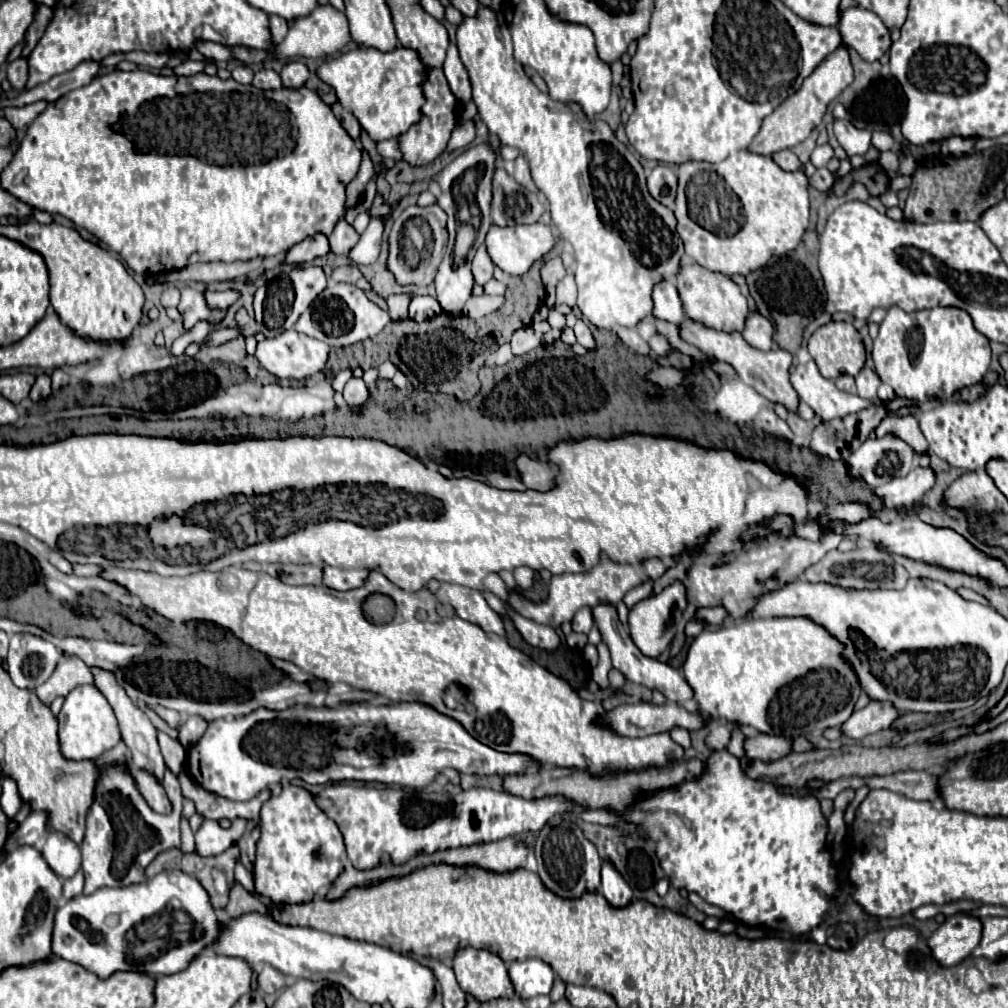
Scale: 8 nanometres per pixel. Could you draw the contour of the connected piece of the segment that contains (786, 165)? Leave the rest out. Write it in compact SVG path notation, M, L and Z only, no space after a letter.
M784 149L784 151L774 153L772 159L774 159L784 171L796 171L796 169L800 169L800 161L798 161L798 157L796 157L790 149Z

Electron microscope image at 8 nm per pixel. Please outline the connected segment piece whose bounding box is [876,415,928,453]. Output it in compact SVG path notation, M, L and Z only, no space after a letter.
M904 415L904 417L884 417L882 423L876 427L876 435L886 435L886 433L894 433L900 435L900 439L904 439L906 443L910 443L916 453L928 453L928 443L918 427L918 421L914 415Z

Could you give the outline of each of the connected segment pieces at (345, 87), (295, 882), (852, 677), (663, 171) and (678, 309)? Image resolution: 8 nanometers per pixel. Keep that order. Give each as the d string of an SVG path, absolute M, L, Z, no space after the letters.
M398 45L394 51L378 51L374 47L360 47L346 51L340 57L318 67L318 77L332 85L344 109L352 111L364 131L378 143L404 135L424 115L420 107L426 103L424 81L426 65L418 51Z
M284 787L284 791L278 797L270 797L260 811L262 817L262 835L258 841L256 851L256 867L254 867L254 887L256 893L272 899L272 901L284 901L284 903L306 903L312 901L318 891L324 885L330 885L338 873L344 869L348 857L344 849L344 839L340 835L340 829L332 819L316 807L314 797L302 789L302 787Z
M808 617L744 619L726 625L722 631L704 629L692 641L682 671L704 715L712 719L726 717L728 721L752 725L762 733L782 737L840 727L854 713L854 705L864 693L854 667L844 657L844 643Z
M658 165L648 175L648 191L650 195L666 207L674 207L676 195L676 173L668 165Z
M660 281L652 291L652 299L654 299L654 311L652 311L654 317L666 319L670 323L680 323L684 319L682 301L678 297L674 281Z

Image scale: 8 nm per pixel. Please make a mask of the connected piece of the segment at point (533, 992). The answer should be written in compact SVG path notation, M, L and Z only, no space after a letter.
M526 959L520 963L510 963L508 971L516 987L516 993L522 999L548 995L554 987L554 979L556 979L554 971L548 963L542 963L540 959Z

